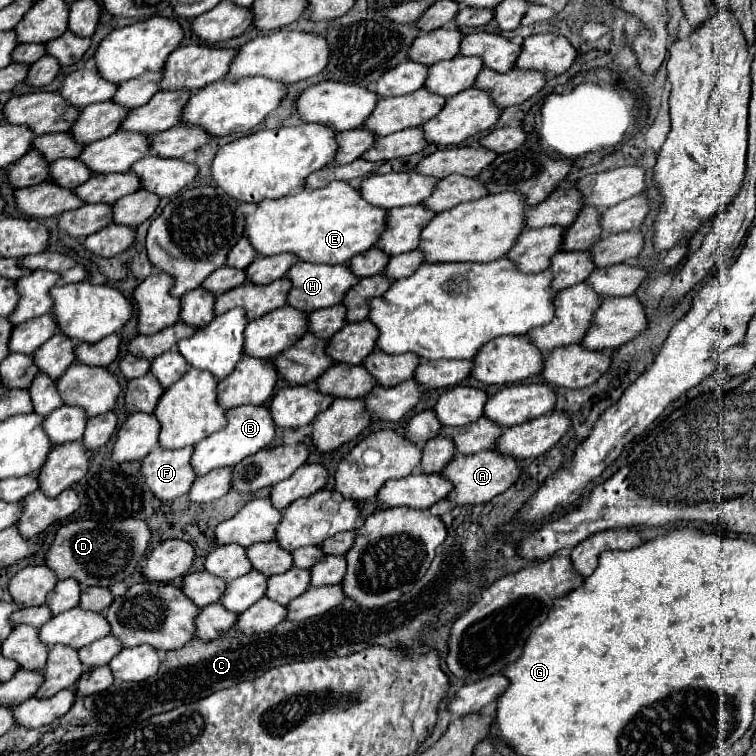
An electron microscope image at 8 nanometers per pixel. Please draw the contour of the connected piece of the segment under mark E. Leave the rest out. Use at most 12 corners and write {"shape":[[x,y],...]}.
{"shape":[[348,182],[262,200],[244,236],[260,256],[346,264],[384,208]]}

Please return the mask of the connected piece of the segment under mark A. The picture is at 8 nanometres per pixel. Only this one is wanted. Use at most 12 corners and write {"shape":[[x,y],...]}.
{"shape":[[494,450],[456,454],[440,472],[456,506],[490,502],[520,468]]}

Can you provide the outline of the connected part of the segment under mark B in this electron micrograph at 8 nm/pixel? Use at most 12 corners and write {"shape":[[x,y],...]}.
{"shape":[[264,406],[226,410],[226,428],[194,446],[192,470],[236,466],[270,446]]}

